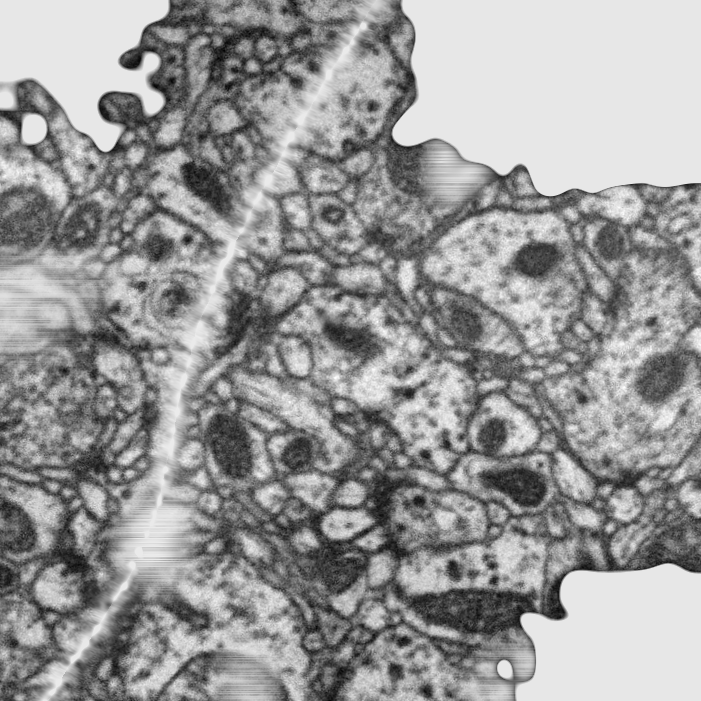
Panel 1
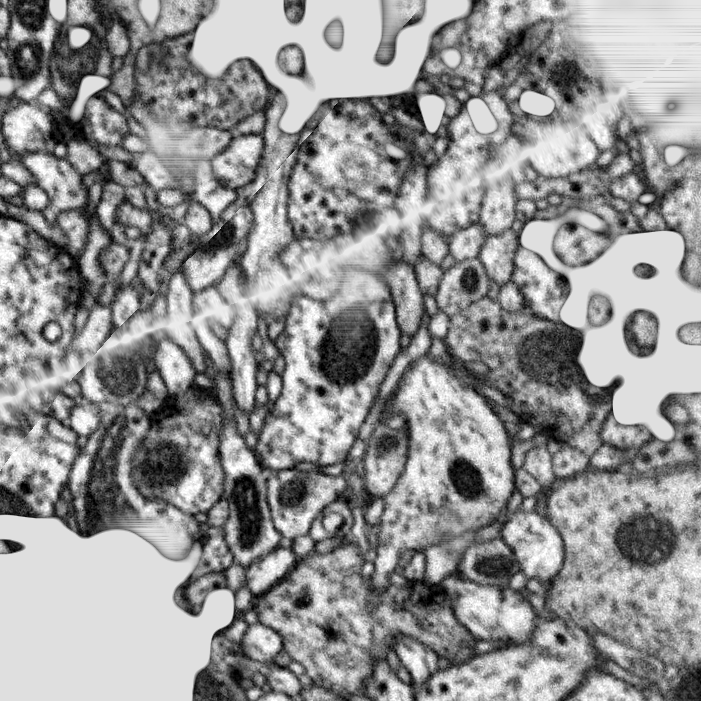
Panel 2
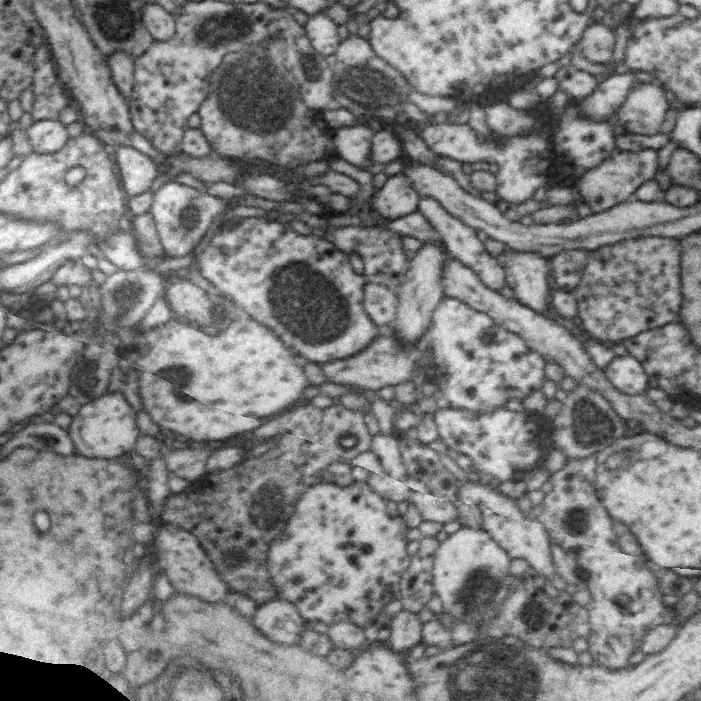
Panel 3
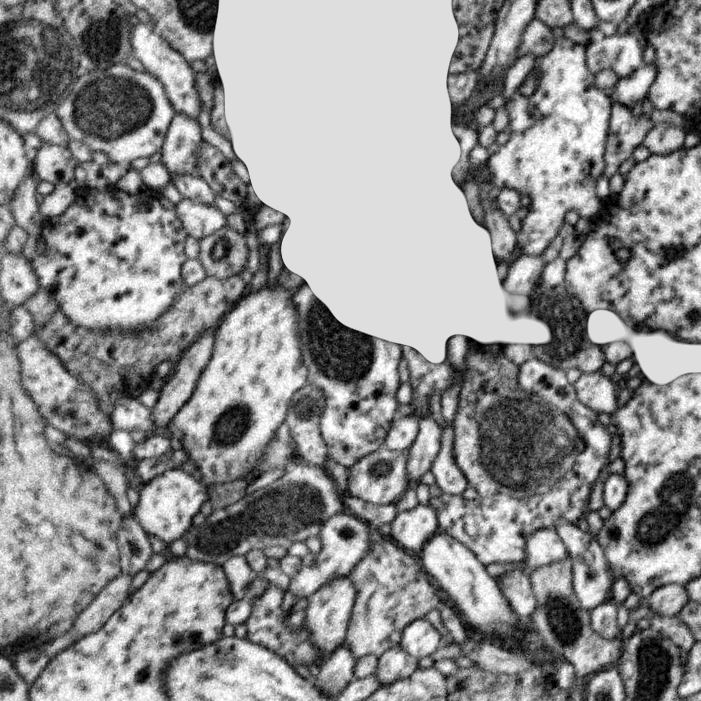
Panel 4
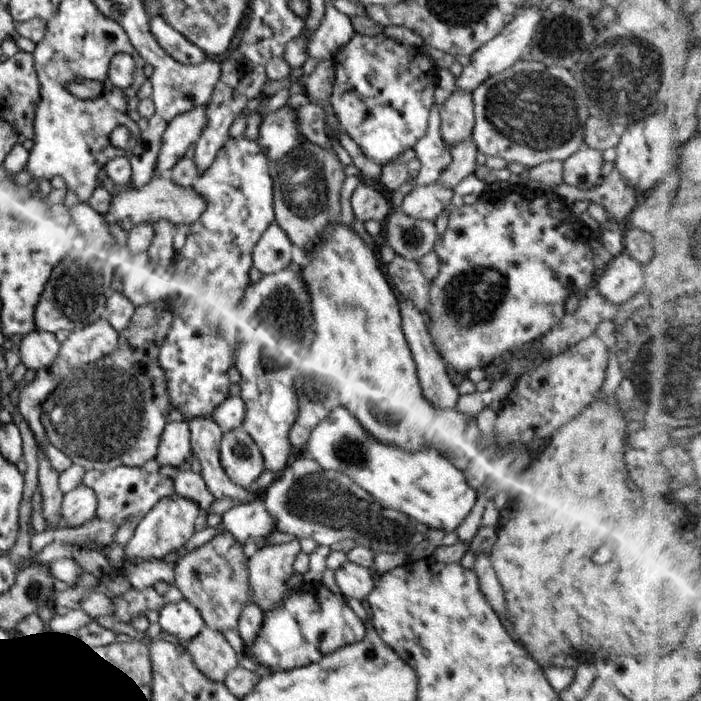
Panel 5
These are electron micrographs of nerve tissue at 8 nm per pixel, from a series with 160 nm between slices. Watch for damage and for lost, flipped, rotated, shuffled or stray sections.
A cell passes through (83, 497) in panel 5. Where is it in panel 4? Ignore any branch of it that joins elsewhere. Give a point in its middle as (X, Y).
(544, 547)

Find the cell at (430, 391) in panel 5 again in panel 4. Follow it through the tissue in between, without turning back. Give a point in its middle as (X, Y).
(177, 390)

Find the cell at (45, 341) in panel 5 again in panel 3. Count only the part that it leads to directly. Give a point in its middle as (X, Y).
(323, 34)

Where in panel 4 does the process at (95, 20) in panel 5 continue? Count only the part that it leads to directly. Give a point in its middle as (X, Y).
(555, 150)

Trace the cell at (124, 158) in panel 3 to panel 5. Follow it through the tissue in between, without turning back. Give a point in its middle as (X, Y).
(189, 485)

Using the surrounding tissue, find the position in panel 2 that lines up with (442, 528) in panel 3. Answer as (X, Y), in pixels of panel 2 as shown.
(514, 175)

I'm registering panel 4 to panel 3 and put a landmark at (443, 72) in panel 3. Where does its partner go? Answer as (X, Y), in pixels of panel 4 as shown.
(590, 272)

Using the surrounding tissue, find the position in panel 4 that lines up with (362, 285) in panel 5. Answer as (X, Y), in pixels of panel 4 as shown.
(270, 295)

